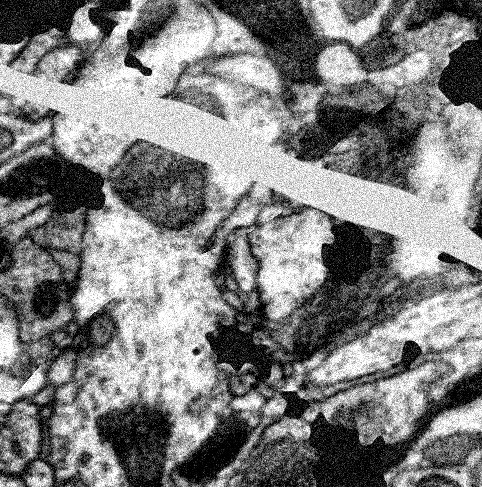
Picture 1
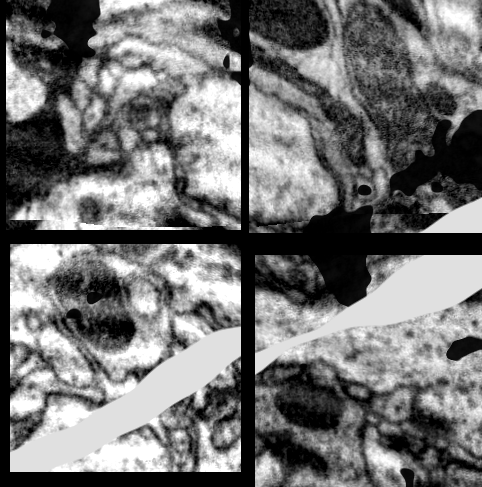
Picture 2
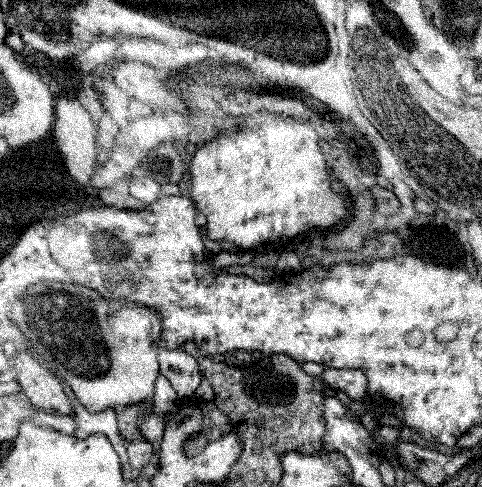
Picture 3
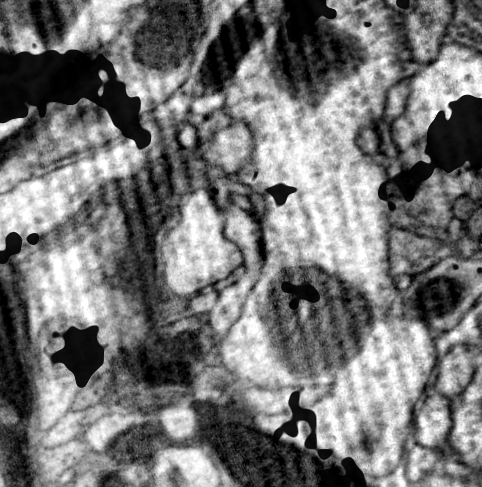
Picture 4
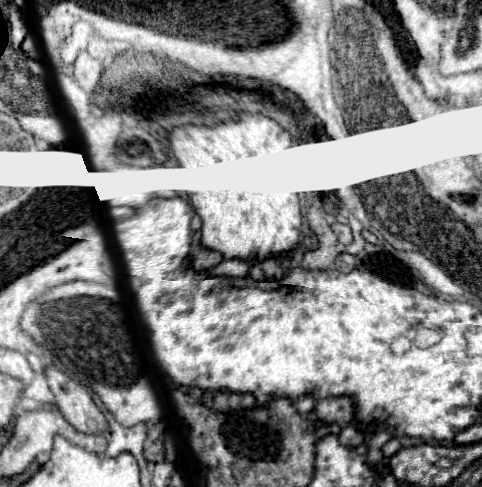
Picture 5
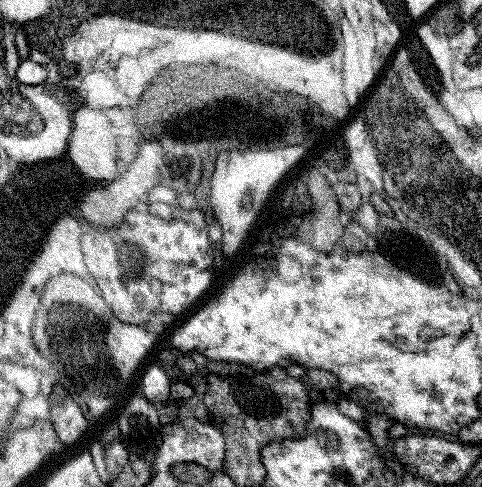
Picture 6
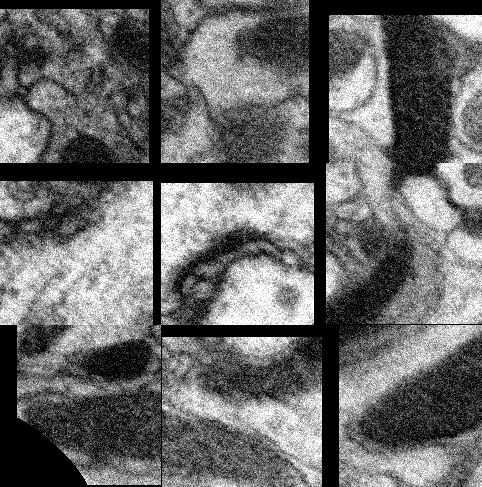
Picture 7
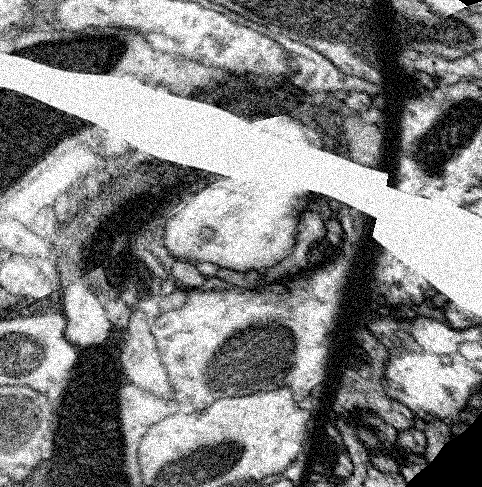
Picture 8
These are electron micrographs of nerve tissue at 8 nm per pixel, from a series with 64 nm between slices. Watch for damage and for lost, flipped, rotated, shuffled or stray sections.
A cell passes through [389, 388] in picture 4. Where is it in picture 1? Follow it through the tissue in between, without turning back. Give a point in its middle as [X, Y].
[156, 35]

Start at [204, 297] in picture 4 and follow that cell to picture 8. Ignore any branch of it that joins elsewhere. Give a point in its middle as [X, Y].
[188, 274]

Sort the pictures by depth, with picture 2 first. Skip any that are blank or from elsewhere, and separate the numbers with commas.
2, 3, 5, 6, 7, 8, 1, 4

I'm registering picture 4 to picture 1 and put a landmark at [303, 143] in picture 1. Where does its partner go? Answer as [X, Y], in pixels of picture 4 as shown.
[196, 345]

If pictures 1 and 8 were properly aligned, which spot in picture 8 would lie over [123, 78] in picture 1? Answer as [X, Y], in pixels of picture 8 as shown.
[241, 439]

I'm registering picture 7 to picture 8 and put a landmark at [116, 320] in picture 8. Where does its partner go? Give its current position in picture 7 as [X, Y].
[396, 195]

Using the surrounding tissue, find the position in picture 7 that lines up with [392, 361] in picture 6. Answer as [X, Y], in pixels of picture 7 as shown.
[40, 293]

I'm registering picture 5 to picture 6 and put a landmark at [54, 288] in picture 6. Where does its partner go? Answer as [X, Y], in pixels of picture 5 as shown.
[44, 291]

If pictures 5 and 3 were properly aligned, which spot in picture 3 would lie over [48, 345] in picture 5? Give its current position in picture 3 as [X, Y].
[26, 339]

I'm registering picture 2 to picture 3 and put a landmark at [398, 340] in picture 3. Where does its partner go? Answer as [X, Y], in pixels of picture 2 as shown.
[432, 364]

